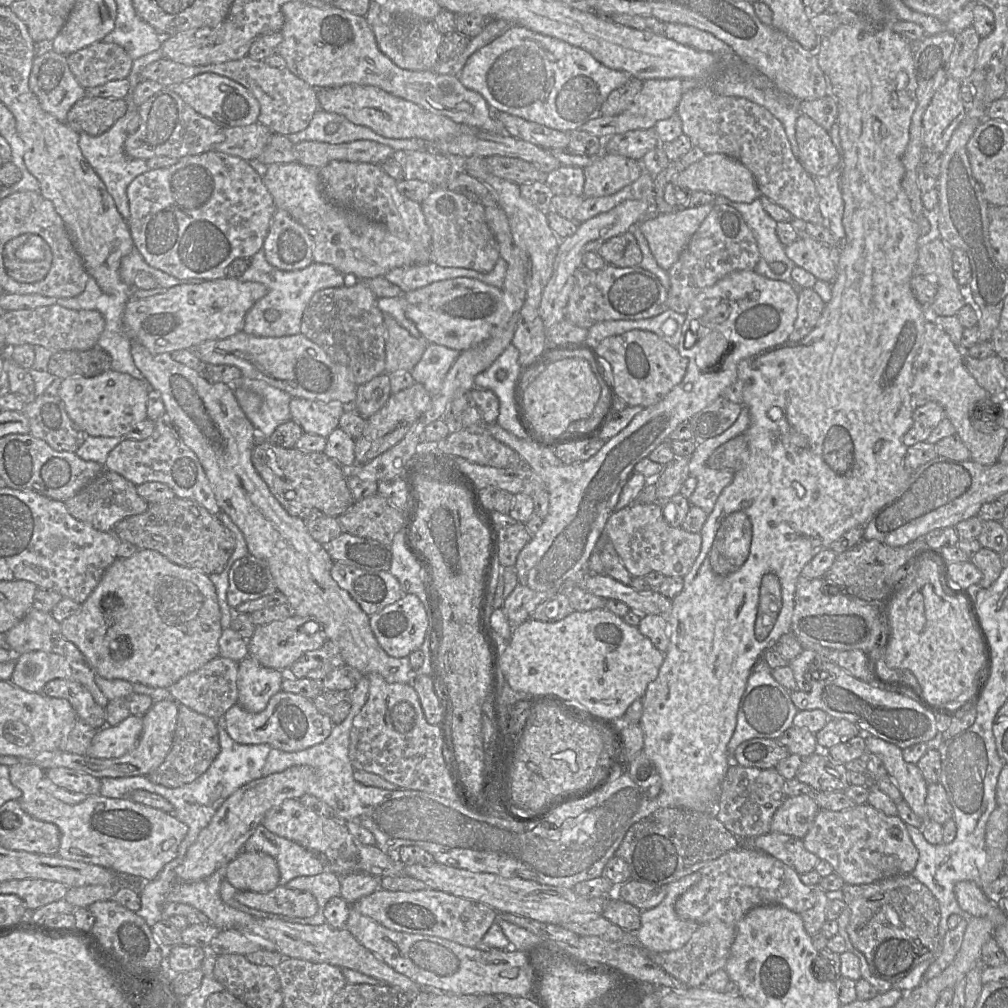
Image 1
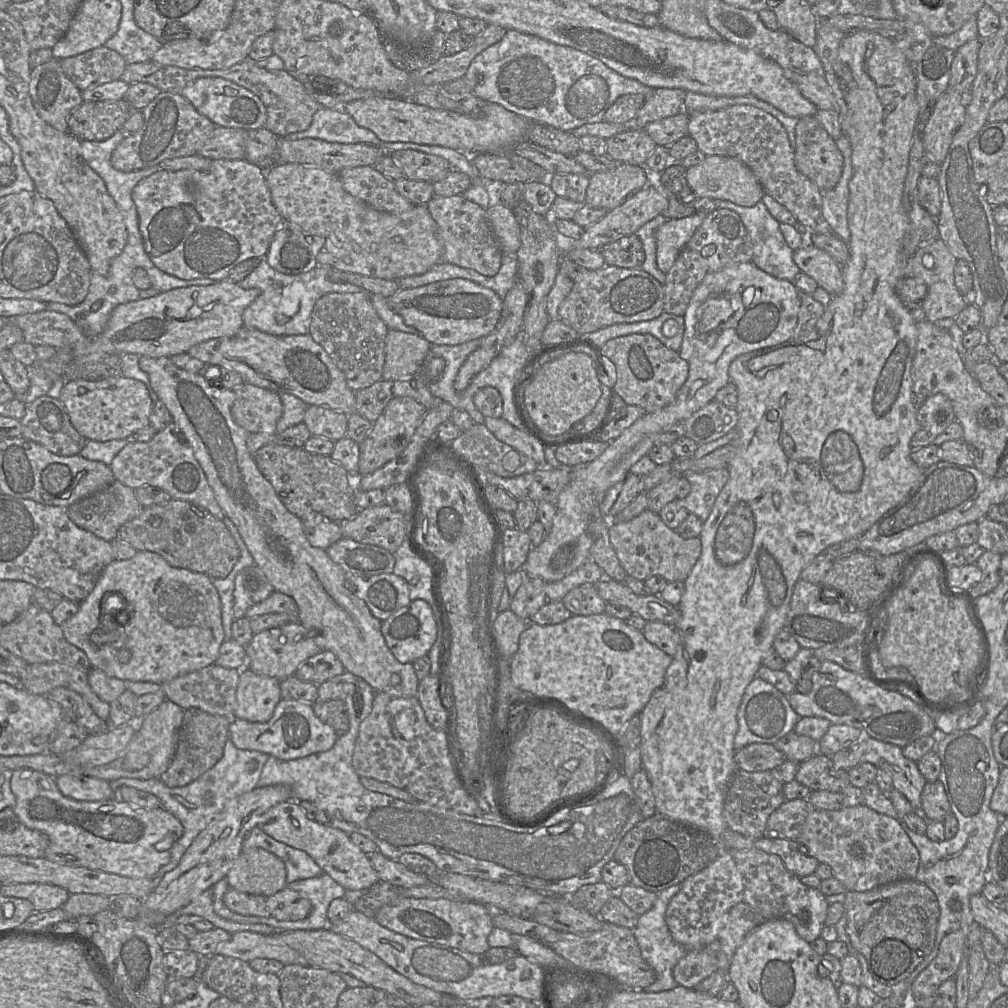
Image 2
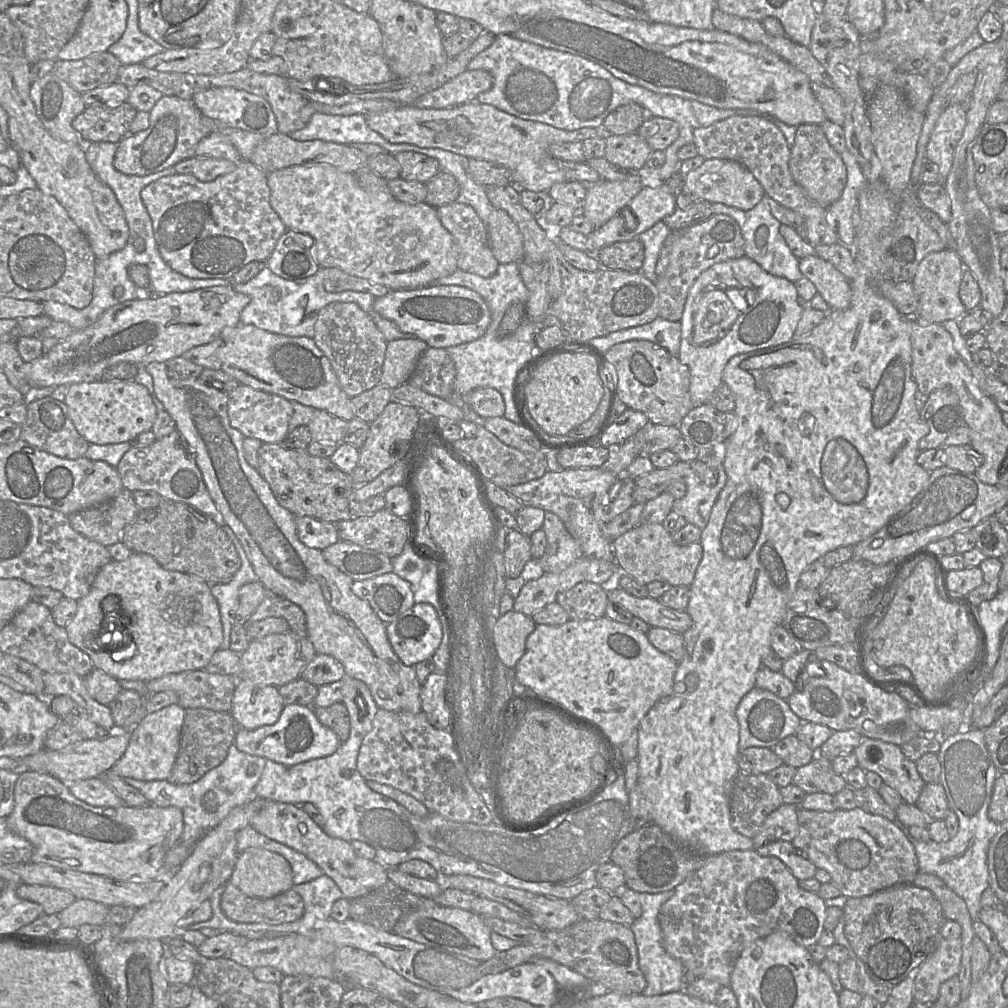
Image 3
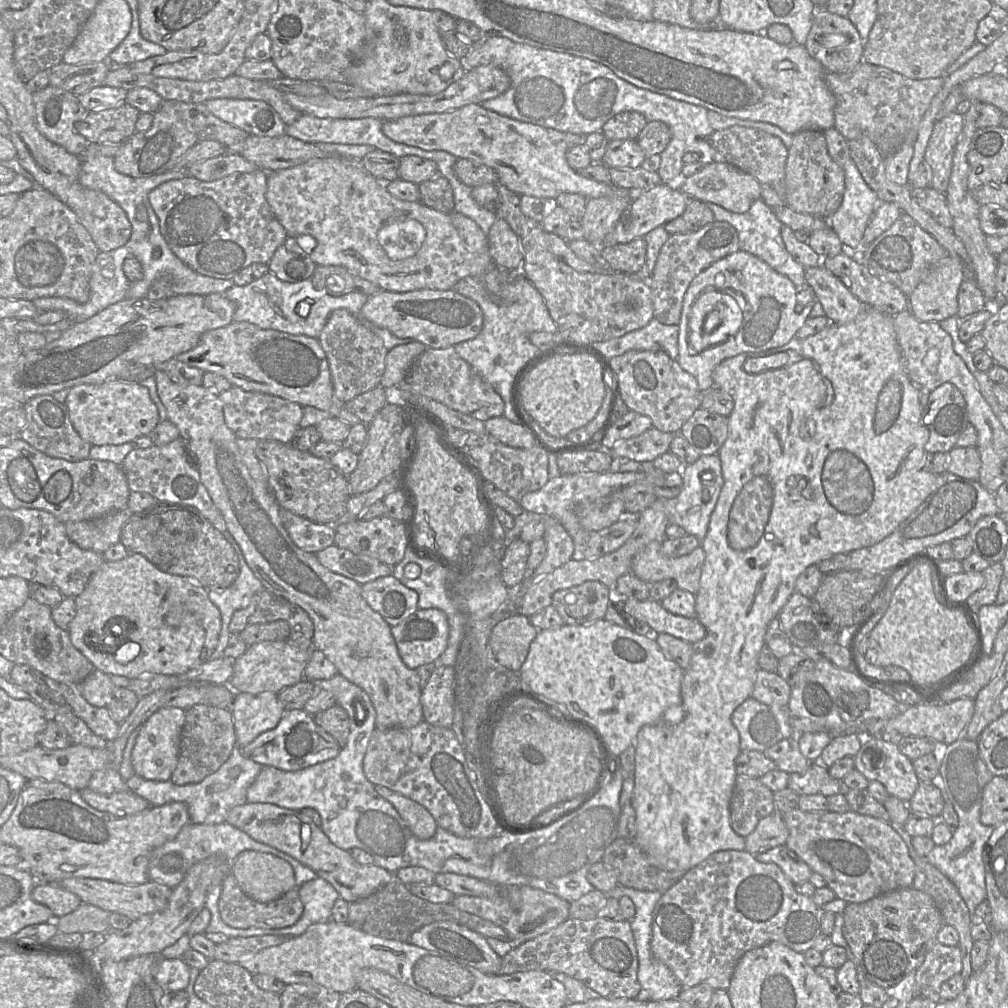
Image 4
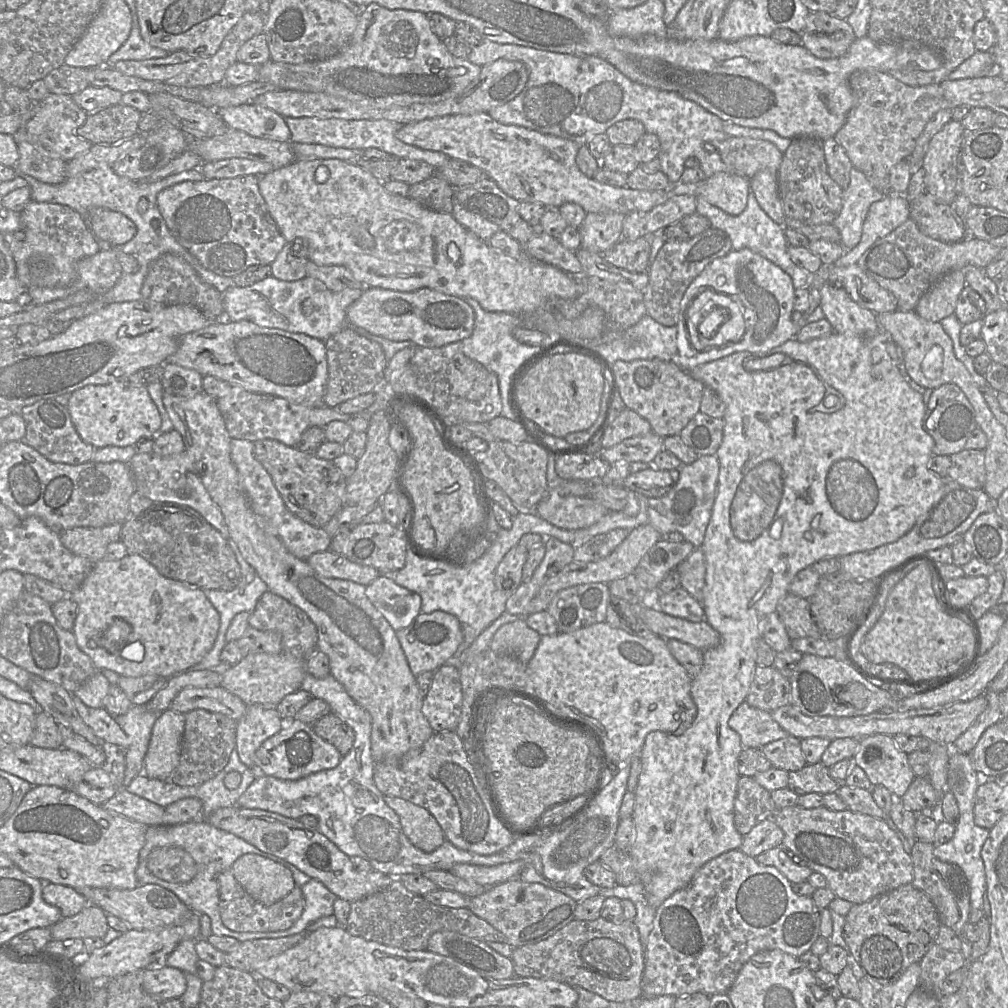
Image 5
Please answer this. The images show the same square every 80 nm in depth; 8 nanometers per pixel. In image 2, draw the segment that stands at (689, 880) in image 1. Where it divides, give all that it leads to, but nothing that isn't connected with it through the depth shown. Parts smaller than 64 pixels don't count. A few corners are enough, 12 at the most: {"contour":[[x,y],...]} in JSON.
{"contour":[[681,883],[658,893],[633,929],[642,957],[656,980],[646,992],[679,985],[673,968],[686,949],[672,939],[665,921]]}

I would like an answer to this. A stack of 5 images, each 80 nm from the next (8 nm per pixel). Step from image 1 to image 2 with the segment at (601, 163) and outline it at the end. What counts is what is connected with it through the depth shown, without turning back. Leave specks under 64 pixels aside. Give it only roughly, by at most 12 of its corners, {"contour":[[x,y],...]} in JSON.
{"contour":[[644,168],[591,173],[585,203],[607,211],[648,185]]}

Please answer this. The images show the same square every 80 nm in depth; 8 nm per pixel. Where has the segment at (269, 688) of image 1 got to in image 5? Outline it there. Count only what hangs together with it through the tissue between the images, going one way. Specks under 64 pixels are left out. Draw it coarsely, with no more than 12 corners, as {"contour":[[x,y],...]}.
{"contour":[[252,704],[237,721],[236,749],[254,768],[256,751],[285,725],[277,707]]}

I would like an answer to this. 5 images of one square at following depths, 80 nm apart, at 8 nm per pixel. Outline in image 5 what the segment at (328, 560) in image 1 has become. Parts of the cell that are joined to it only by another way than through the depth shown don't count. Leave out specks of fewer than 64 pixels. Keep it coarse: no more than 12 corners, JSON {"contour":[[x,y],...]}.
{"contour":[[205,392],[163,393],[230,538],[317,627],[375,762],[434,733],[366,586],[319,575],[254,513]]}

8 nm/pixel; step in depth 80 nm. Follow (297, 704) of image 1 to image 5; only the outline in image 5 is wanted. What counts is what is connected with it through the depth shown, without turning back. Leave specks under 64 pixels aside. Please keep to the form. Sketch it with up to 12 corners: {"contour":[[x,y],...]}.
{"contour":[[293,718],[255,753],[257,774],[297,780],[339,751]]}

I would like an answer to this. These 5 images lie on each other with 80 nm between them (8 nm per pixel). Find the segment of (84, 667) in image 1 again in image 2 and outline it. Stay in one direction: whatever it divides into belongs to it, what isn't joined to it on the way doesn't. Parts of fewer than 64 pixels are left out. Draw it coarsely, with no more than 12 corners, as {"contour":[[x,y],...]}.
{"contour":[[58,662],[28,664],[21,685],[47,695],[71,689],[109,722],[110,704],[88,672]]}

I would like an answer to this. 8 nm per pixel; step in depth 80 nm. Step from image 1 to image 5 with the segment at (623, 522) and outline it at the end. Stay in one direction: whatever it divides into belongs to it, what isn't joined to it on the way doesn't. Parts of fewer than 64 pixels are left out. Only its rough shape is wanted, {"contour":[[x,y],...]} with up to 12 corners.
{"contour":[[695,548],[675,570],[680,586],[702,604],[706,561]]}

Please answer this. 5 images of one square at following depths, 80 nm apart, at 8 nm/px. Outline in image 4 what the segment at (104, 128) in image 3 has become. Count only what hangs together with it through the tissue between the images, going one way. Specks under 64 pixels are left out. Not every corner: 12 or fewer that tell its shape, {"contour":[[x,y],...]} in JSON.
{"contour":[[126,103],[88,111],[75,131],[89,144],[122,143],[139,114]]}

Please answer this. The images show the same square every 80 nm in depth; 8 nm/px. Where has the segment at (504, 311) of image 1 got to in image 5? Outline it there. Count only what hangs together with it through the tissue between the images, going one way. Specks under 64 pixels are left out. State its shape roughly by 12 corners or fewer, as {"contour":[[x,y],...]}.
{"contour":[[369,287],[350,324],[436,348],[472,335],[473,308],[430,288]]}

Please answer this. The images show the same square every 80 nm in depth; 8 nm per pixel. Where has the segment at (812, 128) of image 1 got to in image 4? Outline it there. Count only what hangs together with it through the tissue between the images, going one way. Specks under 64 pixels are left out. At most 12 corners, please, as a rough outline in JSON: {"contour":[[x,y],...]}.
{"contour":[[823,131],[794,134],[784,204],[828,219],[841,205],[844,168]]}

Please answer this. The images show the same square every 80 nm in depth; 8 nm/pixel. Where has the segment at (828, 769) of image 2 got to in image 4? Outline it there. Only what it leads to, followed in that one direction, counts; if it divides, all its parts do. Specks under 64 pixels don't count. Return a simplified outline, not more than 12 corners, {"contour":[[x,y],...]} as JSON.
{"contour":[[820,762],[790,773],[787,787],[799,796],[829,797],[845,790]]}

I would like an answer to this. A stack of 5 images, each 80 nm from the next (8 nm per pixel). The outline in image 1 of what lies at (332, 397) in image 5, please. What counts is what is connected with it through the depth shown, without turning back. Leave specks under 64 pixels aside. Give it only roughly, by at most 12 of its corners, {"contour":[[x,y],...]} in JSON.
{"contour":[[365,281],[318,290],[300,331],[357,385],[385,371],[386,328]]}

